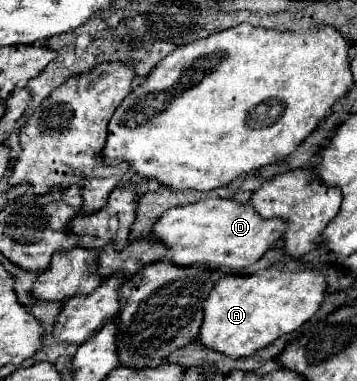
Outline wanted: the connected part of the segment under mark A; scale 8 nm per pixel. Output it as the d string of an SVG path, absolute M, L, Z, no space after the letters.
M271 264L255 274L225 274L205 300L205 316L199 342L231 358L251 356L283 334L303 326L321 306L327 294L327 276L317 268L285 270Z

